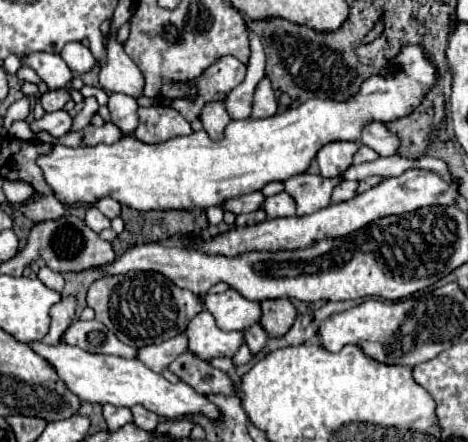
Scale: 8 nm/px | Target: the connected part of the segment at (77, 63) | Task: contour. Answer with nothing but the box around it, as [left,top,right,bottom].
[61,42,95,74]

